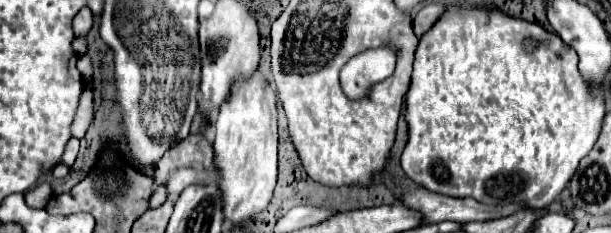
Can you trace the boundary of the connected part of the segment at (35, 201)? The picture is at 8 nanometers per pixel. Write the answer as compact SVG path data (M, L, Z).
M39 184L33 190L29 190L29 194L25 194L25 204L29 208L45 208L49 198L51 198L49 184Z

